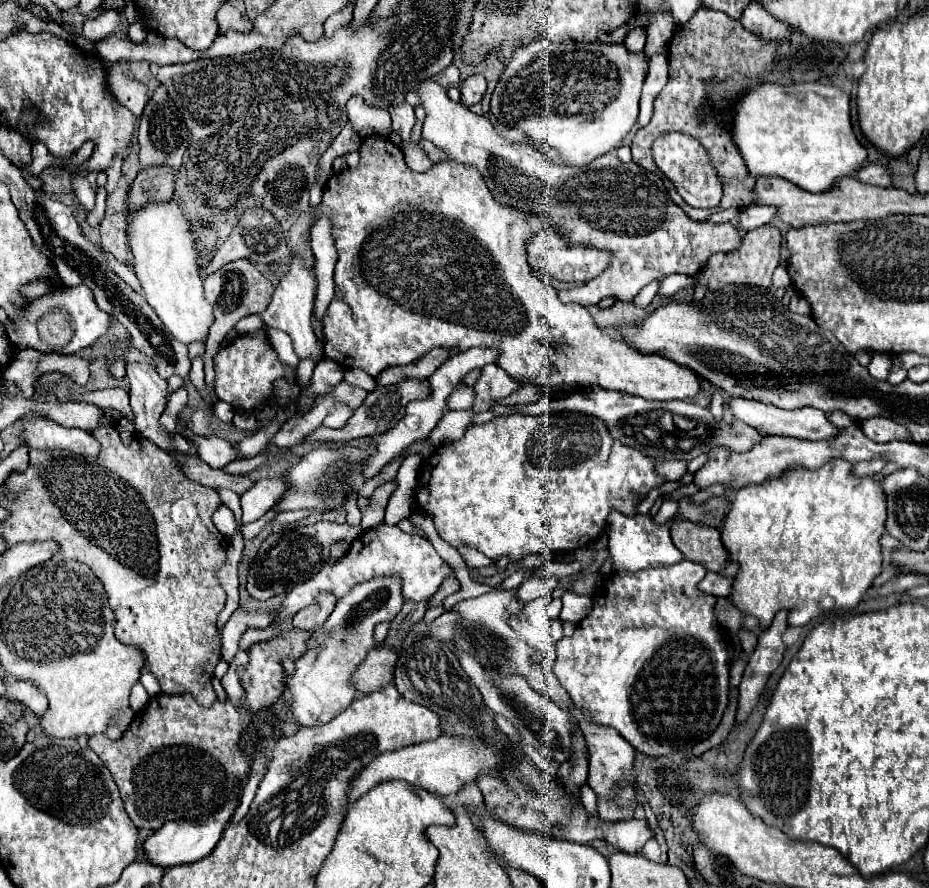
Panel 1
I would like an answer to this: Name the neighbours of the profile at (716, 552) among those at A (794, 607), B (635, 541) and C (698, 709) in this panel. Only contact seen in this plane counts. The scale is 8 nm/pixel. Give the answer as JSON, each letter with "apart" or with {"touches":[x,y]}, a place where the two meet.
{"A":{"touches":[724,546]},"B":{"touches":[674,542]},"C":{"touches":[697,563]}}

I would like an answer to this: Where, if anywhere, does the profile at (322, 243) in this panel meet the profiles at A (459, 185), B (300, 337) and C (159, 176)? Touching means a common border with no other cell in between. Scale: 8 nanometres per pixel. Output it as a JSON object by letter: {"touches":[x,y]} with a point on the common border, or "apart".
{"A":{"touches":[315,258]},"B":{"touches":[316,287]},"C":"apart"}

